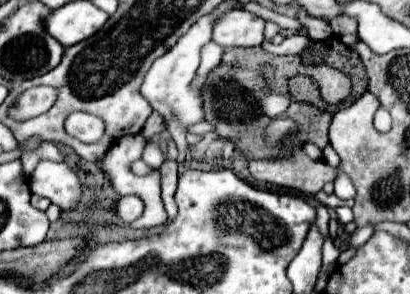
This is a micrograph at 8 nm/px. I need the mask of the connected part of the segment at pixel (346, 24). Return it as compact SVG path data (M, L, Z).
M335 18L331 24L331 30L335 36L345 36L345 34L353 34L357 24L351 18Z

